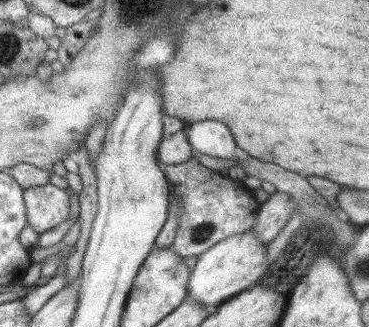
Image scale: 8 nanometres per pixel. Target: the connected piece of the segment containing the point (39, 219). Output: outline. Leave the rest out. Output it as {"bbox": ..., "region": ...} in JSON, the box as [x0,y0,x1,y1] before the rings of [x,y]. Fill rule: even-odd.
{"bbox":[23,183,70,234],"region":[[[52,183],[27,188],[23,192],[27,225],[42,234],[69,218],[70,191]]]}

